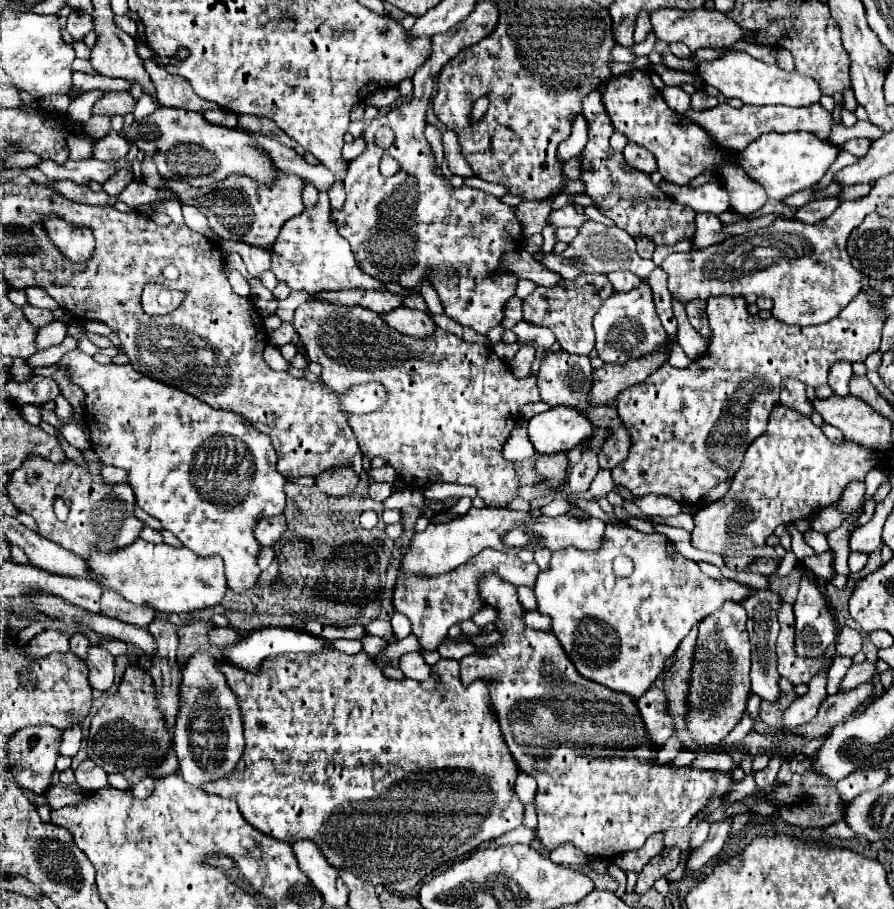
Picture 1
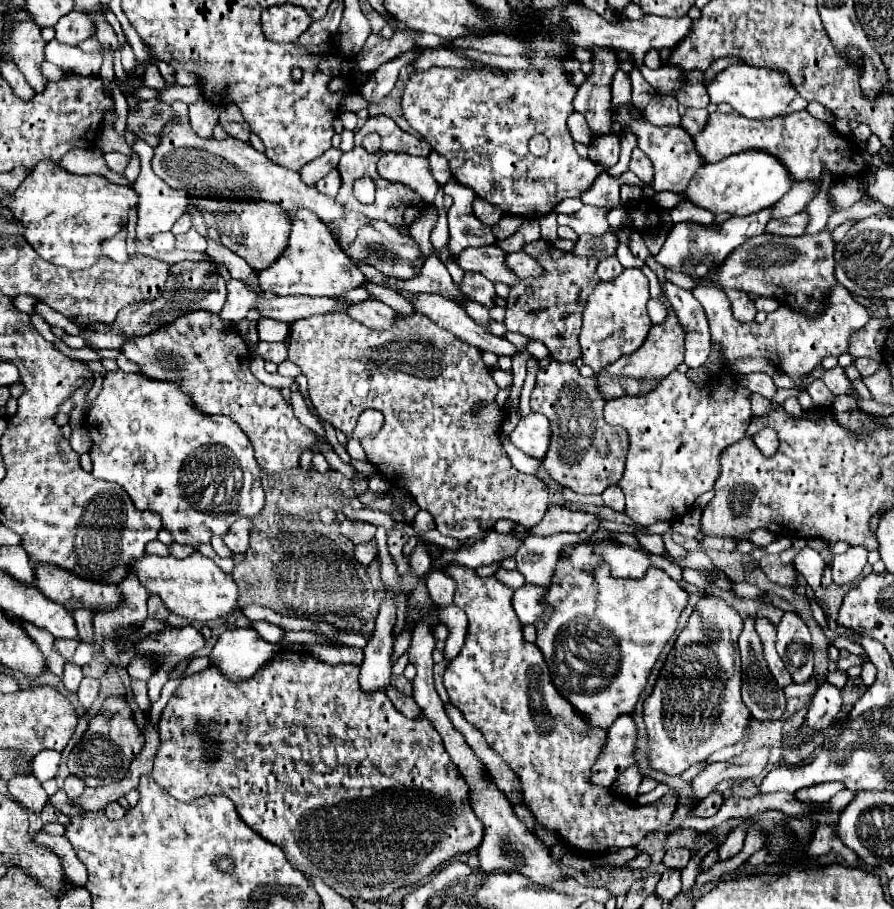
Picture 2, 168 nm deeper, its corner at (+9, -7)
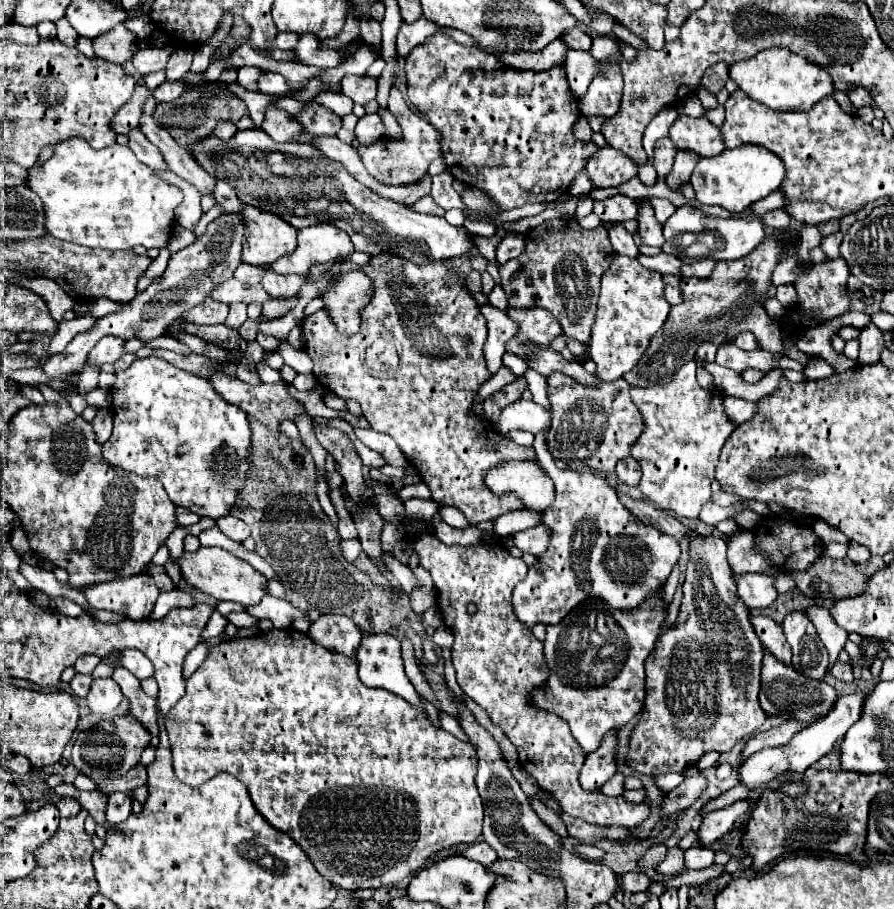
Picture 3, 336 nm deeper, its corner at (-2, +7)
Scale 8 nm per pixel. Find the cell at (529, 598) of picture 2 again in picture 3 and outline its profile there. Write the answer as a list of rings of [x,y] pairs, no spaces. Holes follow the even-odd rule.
[[[547,432],[535,436],[533,448],[539,458],[539,464],[545,468],[545,472],[551,476],[555,484],[555,500],[543,512],[543,524],[551,532],[549,534],[551,542],[545,554],[537,556],[535,564],[529,566],[527,578],[521,580],[513,590],[513,610],[517,620],[521,620],[529,628],[539,622],[545,626],[559,624],[577,604],[589,598],[599,598],[617,610],[633,610],[641,606],[651,594],[655,594],[667,582],[673,566],[679,562],[677,540],[673,536],[659,532],[655,526],[641,524],[619,502],[615,490],[599,474],[591,470],[569,470],[569,468],[559,470],[549,450],[545,448],[545,434]]]

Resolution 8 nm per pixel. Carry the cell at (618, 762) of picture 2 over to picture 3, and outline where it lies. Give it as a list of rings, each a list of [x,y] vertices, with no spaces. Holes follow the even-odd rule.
[[[613,732],[613,736],[605,736],[601,748],[597,748],[597,752],[585,758],[579,776],[581,788],[585,788],[587,792],[595,792],[617,772],[615,752],[617,752],[617,732]]]

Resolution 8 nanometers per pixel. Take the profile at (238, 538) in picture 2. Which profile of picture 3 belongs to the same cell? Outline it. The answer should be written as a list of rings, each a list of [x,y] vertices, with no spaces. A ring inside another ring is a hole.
[[[223,516],[223,518],[219,518],[217,520],[217,528],[227,536],[227,538],[231,538],[231,540],[235,540],[235,542],[243,542],[245,538],[249,538],[249,526],[243,522],[243,520],[239,520],[239,518],[235,518],[235,516]]]

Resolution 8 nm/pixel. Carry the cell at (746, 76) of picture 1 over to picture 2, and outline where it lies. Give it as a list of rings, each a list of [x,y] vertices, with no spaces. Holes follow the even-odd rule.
[[[748,64],[728,66],[726,70],[718,72],[706,84],[706,90],[712,104],[726,102],[746,118],[786,116],[786,114],[804,110],[808,106],[808,102],[802,96],[798,96],[798,92],[790,86],[790,82],[786,82],[786,74],[778,74],[776,70],[766,70],[766,68],[754,68]]]

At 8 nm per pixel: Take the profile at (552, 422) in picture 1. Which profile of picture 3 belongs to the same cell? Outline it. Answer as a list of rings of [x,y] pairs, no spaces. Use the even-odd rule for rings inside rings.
[[[515,400],[513,404],[505,406],[499,414],[499,418],[493,420],[493,428],[499,434],[507,434],[511,430],[527,430],[537,434],[543,428],[549,428],[551,422],[551,414],[535,404],[533,400]]]

